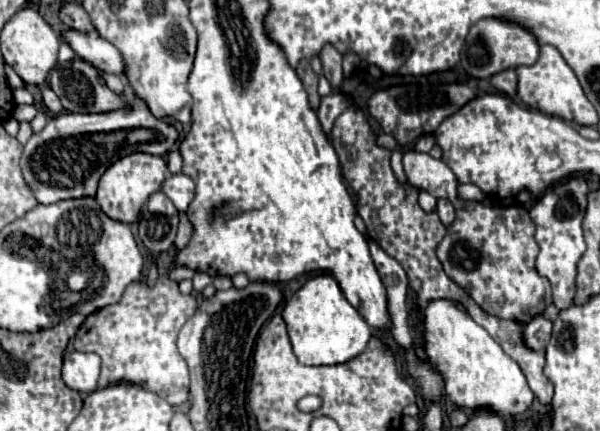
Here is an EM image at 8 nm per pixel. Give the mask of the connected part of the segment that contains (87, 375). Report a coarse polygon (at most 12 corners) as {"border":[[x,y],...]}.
{"border":[[64,356],[62,380],[78,392],[94,392],[100,356]]}

